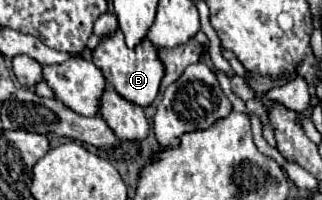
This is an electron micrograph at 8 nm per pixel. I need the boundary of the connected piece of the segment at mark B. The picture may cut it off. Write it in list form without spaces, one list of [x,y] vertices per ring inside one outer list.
[[[117,29],[115,33],[107,35],[101,39],[101,43],[95,47],[93,51],[93,63],[103,71],[107,83],[127,101],[147,107],[155,101],[157,93],[159,93],[159,83],[163,79],[165,67],[157,57],[157,47],[151,41],[143,41],[141,45],[137,45],[135,49],[129,49],[125,45],[125,39],[121,35],[121,31]]]

